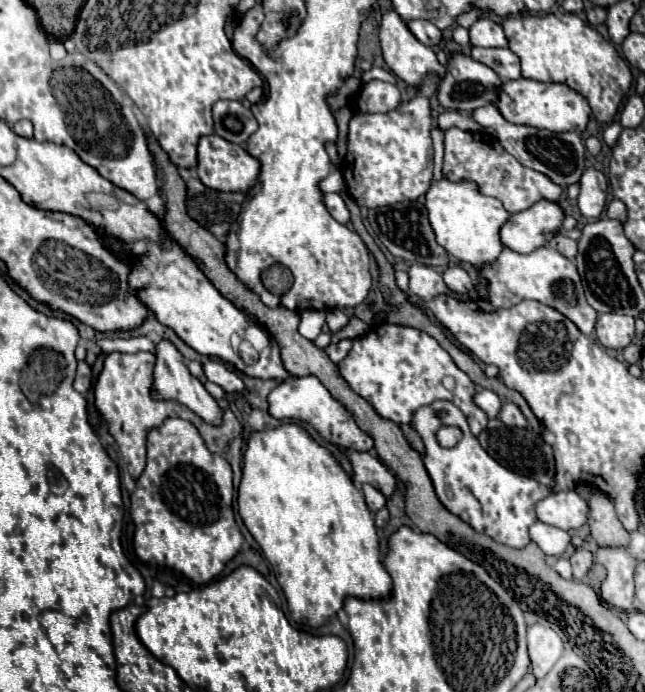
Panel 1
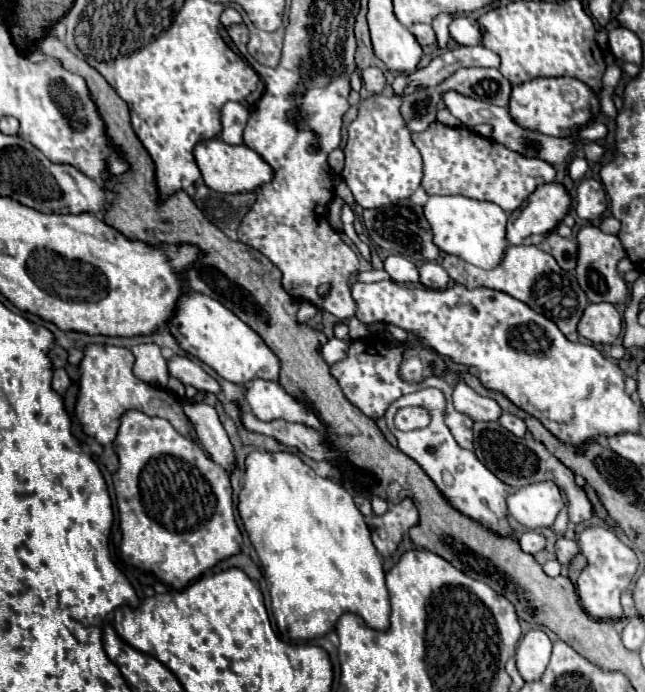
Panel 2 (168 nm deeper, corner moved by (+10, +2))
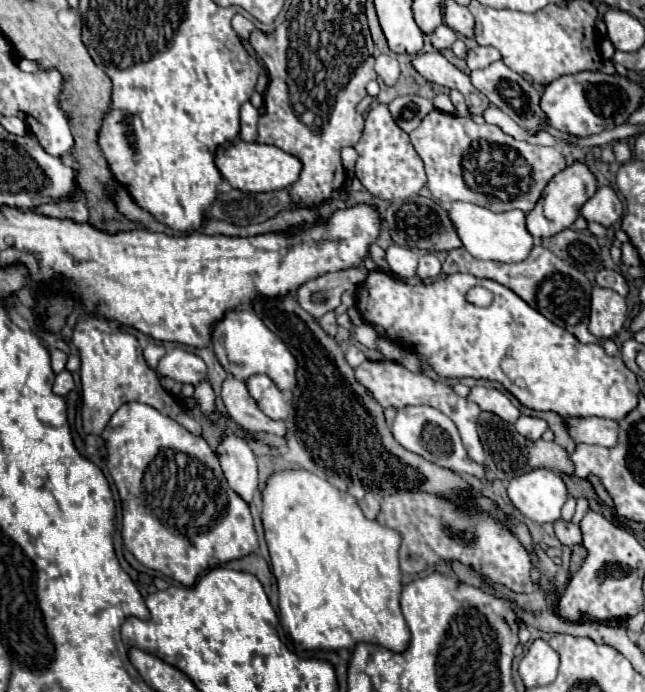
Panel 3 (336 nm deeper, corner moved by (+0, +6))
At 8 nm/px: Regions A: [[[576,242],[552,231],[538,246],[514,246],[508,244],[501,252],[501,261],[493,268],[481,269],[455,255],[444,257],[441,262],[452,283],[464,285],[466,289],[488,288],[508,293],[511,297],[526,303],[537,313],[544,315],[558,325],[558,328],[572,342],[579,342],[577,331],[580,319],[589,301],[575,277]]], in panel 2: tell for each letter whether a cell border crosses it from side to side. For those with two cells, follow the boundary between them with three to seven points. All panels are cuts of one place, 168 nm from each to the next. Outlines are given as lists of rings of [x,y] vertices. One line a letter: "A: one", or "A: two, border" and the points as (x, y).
A: two, border (536, 246), (545, 250), (562, 267), (573, 273)

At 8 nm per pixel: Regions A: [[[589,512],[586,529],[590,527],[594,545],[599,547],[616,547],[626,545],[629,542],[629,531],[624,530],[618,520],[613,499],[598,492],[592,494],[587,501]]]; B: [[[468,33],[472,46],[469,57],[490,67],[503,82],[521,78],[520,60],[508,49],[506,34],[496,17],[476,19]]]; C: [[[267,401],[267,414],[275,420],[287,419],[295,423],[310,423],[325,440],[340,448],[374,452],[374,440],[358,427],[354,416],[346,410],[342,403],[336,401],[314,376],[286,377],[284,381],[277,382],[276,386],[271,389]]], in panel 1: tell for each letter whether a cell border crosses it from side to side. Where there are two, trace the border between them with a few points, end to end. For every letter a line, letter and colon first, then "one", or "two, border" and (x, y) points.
A: one
B: two, border (472, 46), (490, 47), (507, 46)
C: one

